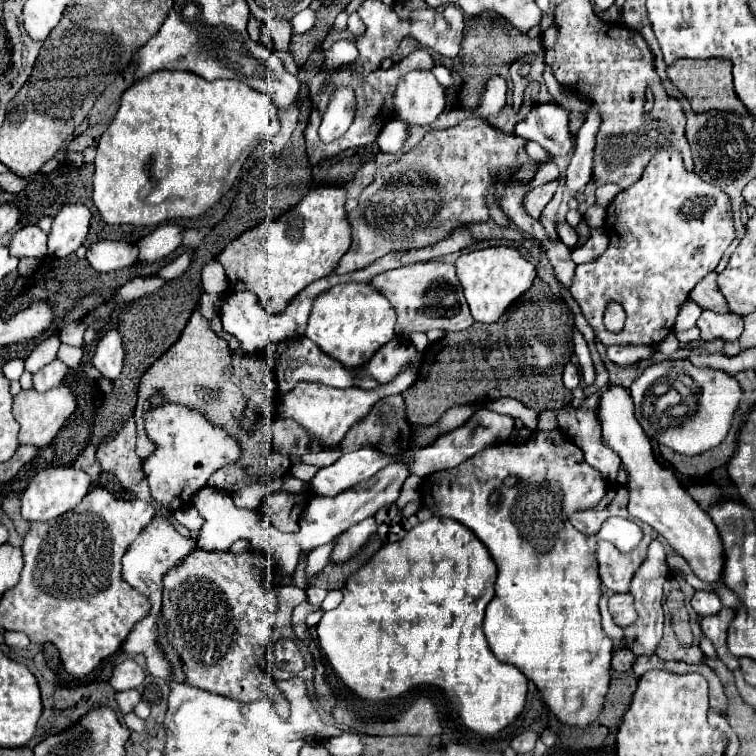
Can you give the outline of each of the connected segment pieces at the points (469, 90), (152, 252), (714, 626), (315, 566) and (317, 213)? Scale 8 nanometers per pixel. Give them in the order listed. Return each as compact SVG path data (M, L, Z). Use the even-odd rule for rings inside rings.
M483 13L483 15L467 21L465 39L463 39L461 51L455 59L447 59L441 55L435 55L435 59L437 59L437 63L447 65L449 69L457 71L463 77L463 91L459 93L461 107L465 111L473 111L473 109L477 109L477 105L481 101L481 93L483 93L489 77L499 75L499 77L507 79L507 71L509 71L511 63L523 59L525 55L537 55L539 51L541 49L537 43L533 43L525 33L521 35L517 29L513 29L509 23L505 23L505 19L501 19L495 13Z
M173 223L159 225L151 235L143 237L137 243L139 261L153 263L153 261L159 261L159 259L171 255L181 245L181 235L183 235L183 229Z
M723 607L723 611L701 619L703 635L705 635L707 639L711 639L713 647L717 649L719 659L721 659L721 661L727 665L727 669L731 669L731 671L739 669L739 659L733 657L733 655L729 655L727 643L725 643L725 639L727 639L727 627L729 627L729 621L733 619L733 615L735 615L733 609L725 609L725 607Z
M335 537L331 543L321 545L321 547L313 549L313 551L309 553L309 569L311 569L311 571L321 571L321 567L325 567L325 563L329 561L329 555L333 553L333 547L335 547L337 541L339 541L339 537Z
M319 185L279 219L257 225L231 241L217 255L229 283L233 287L247 287L261 299L263 307L281 313L301 289L317 279L329 277L339 259L347 253L351 245L351 227L347 223L345 201L347 191L343 187Z

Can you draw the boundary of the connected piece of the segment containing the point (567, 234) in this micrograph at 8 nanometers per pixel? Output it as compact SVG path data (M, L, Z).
M559 223L559 225L557 225L557 235L559 235L559 239L561 239L565 245L569 245L569 247L577 247L577 243L579 243L579 237L577 237L575 229L573 229L569 223Z

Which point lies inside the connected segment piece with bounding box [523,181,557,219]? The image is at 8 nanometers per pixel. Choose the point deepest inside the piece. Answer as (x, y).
(535, 201)

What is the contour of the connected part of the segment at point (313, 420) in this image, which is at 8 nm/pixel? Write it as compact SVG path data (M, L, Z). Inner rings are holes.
M409 361L407 367L391 383L381 384L381 387L375 389L375 391L365 391L365 389L359 389L359 387L335 389L335 387L329 387L329 385L323 385L323 383L303 383L303 381L299 381L291 391L287 391L281 397L279 417L293 419L305 431L309 431L315 439L319 439L319 443L325 449L333 449L333 447L337 447L341 443L341 439L351 429L351 425L357 423L359 419L363 419L381 397L401 394L411 387L417 380L417 369L417 365L413 361Z

